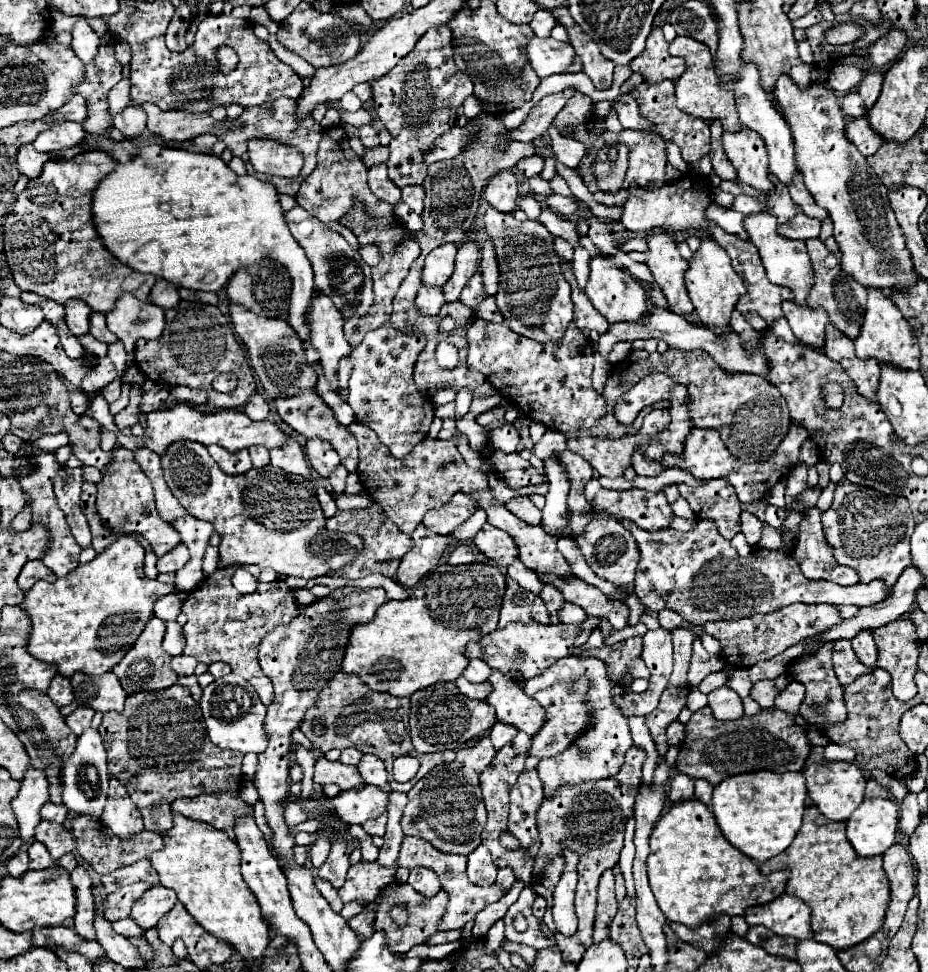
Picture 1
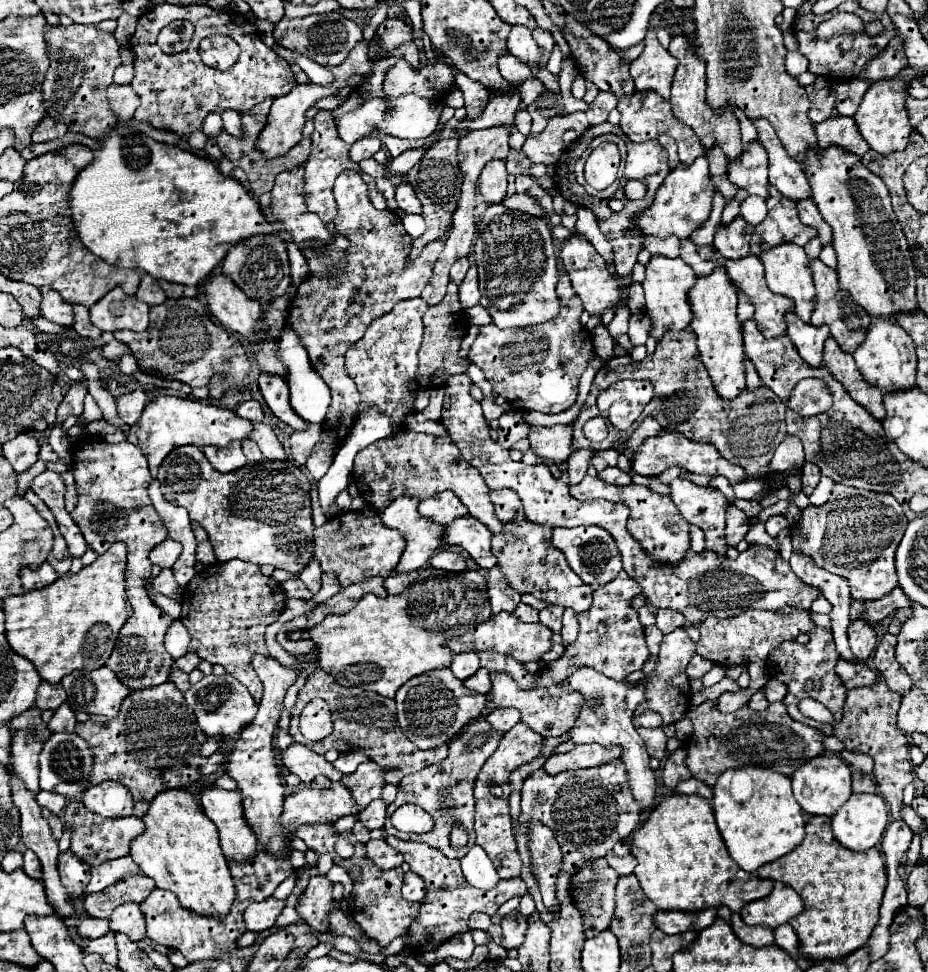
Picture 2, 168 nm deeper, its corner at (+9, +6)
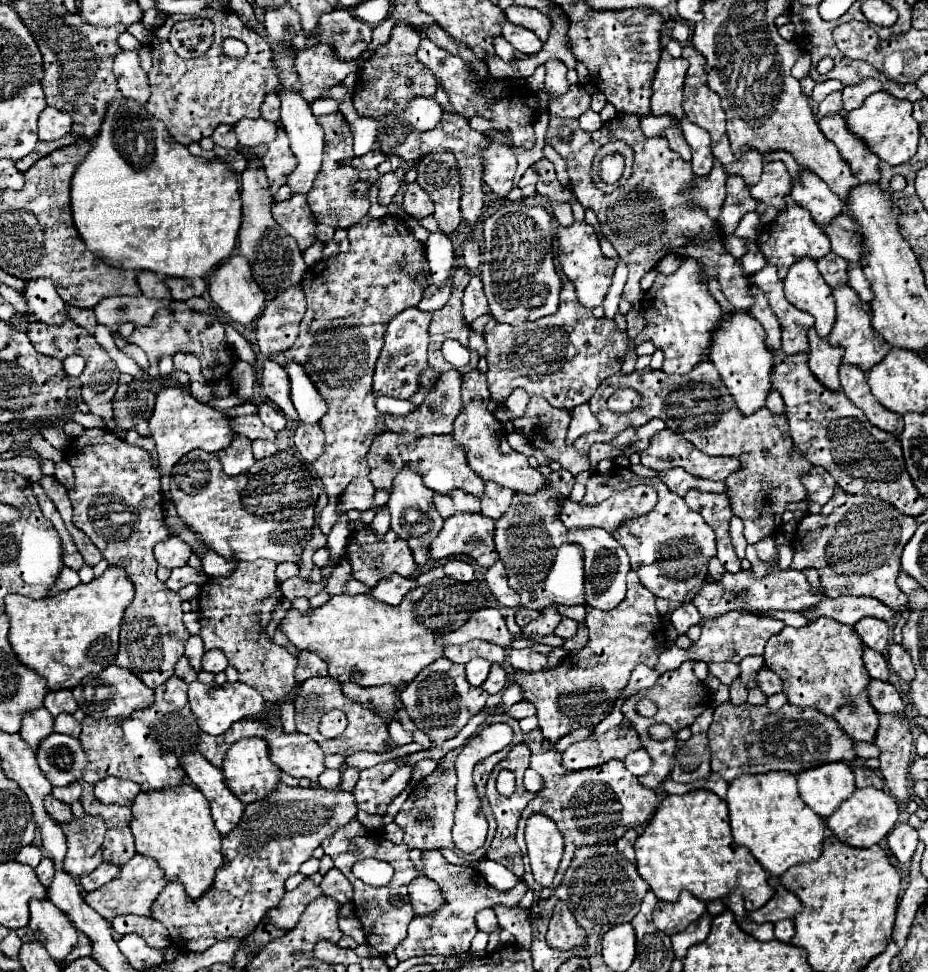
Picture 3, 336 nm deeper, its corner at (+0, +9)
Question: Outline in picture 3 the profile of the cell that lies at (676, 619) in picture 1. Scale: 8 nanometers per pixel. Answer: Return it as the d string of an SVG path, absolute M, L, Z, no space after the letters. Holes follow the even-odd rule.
M681 604L679 608L675 608L675 610L671 612L671 622L673 622L673 626L675 626L675 630L677 630L679 634L685 634L685 632L689 630L689 626L701 622L701 616L699 616L699 612L695 610L695 606L691 606L691 604Z

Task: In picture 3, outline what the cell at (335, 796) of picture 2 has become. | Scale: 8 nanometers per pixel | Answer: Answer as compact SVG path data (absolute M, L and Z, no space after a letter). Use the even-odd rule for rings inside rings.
M279 784L275 794L267 796L263 802L253 802L245 806L243 818L239 826L223 836L223 858L225 864L219 868L219 874L215 876L215 886L203 896L203 898L189 898L179 884L167 884L163 892L155 898L151 906L151 918L159 920L173 942L177 950L183 952L205 952L219 940L227 938L247 938L257 924L261 922L263 914L277 906L277 902L285 894L285 880L299 872L299 866L313 856L313 850L329 838L339 826L345 826L349 820L353 820L357 814L355 798L351 792L345 790L325 790L325 788L291 788L287 784Z

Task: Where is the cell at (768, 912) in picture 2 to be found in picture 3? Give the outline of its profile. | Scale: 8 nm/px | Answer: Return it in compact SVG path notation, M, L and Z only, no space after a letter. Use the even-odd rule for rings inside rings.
M777 886L775 896L761 906L759 910L749 912L749 918L763 924L763 922L779 922L785 918L793 918L795 914L799 914L803 910L803 904L799 902L799 898L795 898L795 894L791 894L789 890L785 890L783 886Z

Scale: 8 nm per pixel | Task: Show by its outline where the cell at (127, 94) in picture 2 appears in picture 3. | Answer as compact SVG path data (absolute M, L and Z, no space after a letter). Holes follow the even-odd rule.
M123 52L113 62L113 74L119 82L119 90L125 98L135 100L137 104L145 106L149 100L149 82L147 74L139 66L137 52Z

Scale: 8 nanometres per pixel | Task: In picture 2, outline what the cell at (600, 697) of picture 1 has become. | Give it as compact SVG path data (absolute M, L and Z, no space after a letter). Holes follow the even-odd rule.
M578 745L574 751L564 753L564 755L552 755L544 769L550 775L558 775L562 771L570 769L588 769L588 767L598 767L604 763L610 763L614 757L620 757L622 749L618 745L614 747L604 747L604 745Z

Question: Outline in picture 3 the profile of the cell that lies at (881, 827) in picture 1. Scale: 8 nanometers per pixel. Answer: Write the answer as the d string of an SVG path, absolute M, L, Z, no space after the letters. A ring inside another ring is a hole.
M857 788L829 818L827 826L831 832L845 844L855 848L869 848L879 844L897 824L899 818L899 806L897 800L877 788Z

